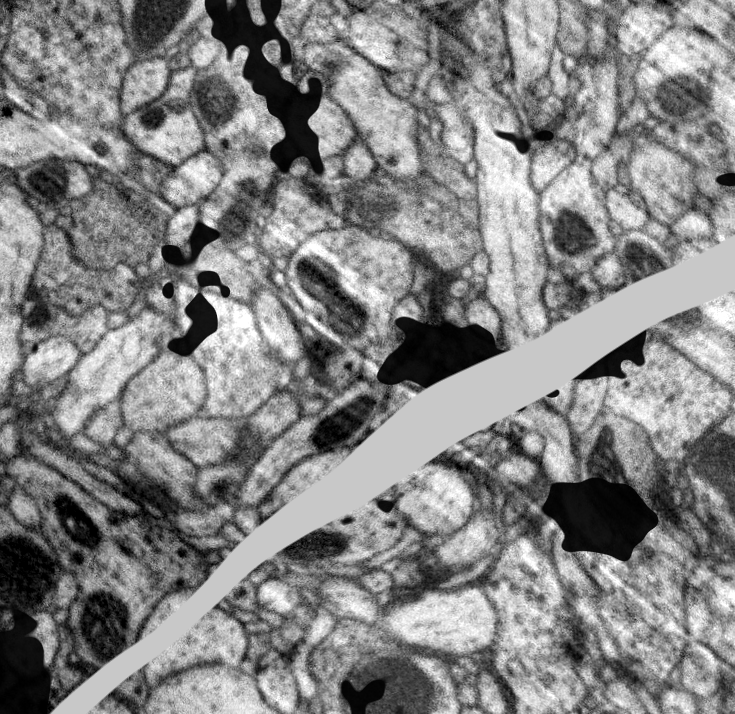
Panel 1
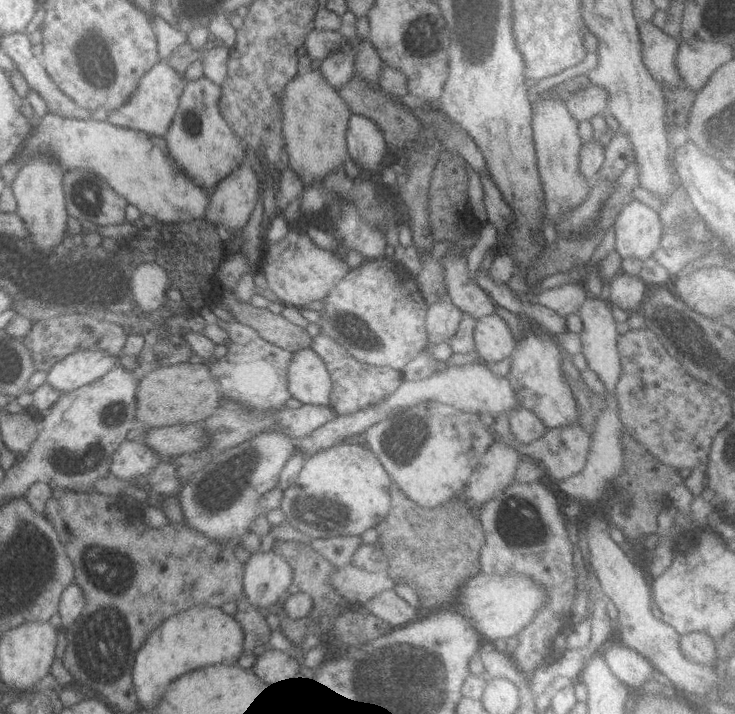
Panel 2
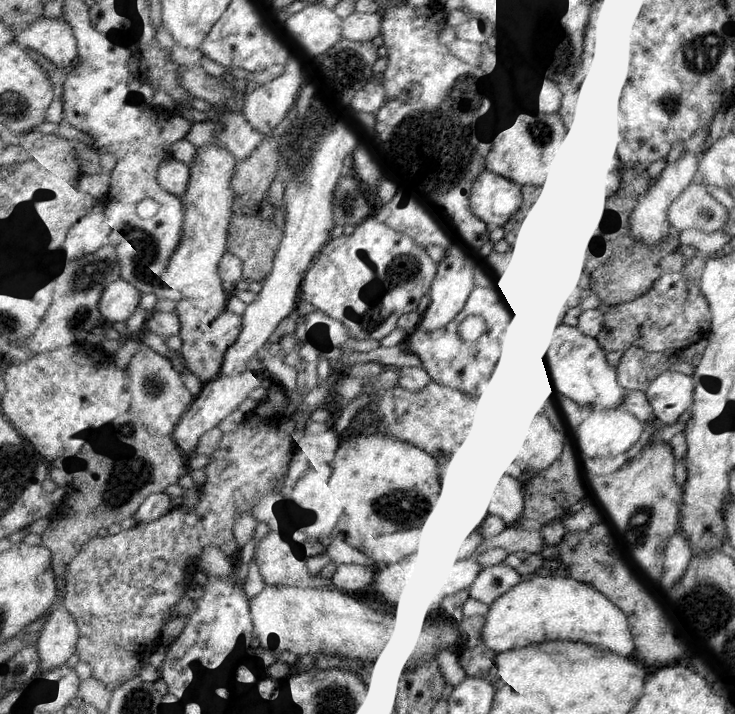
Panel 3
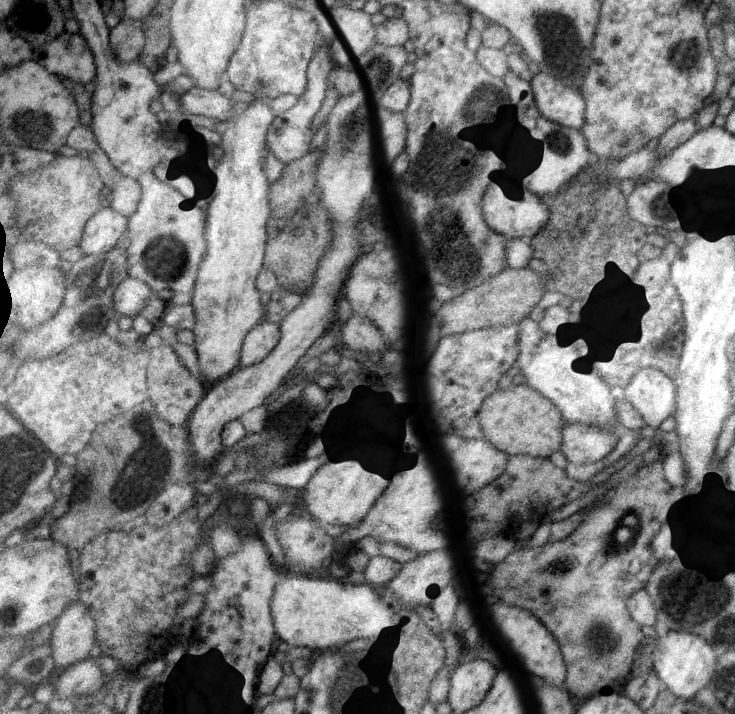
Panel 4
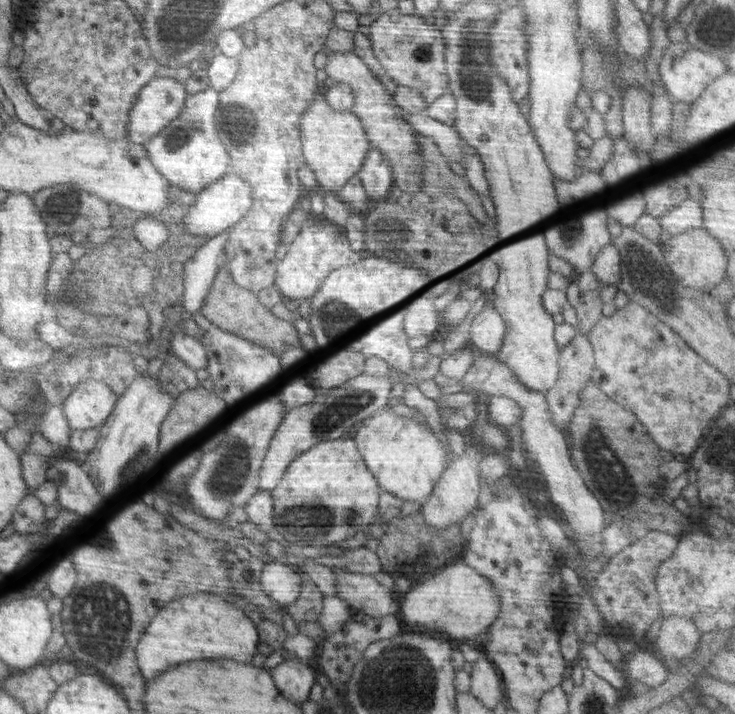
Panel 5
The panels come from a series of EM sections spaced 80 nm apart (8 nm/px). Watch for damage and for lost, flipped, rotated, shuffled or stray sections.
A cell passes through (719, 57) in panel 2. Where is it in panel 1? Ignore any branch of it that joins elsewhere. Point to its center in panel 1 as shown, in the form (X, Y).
(636, 28)

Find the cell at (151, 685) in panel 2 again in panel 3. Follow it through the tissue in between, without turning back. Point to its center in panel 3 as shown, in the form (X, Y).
(542, 609)

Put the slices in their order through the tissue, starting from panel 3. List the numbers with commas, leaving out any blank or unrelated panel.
3, 4, 1, 5, 2

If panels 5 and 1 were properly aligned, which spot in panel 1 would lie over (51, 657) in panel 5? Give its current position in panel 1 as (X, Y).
(61, 665)

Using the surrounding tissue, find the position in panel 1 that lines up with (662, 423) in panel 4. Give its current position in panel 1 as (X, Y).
(29, 394)

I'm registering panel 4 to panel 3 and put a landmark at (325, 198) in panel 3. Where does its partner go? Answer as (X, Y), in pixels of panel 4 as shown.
(363, 215)

